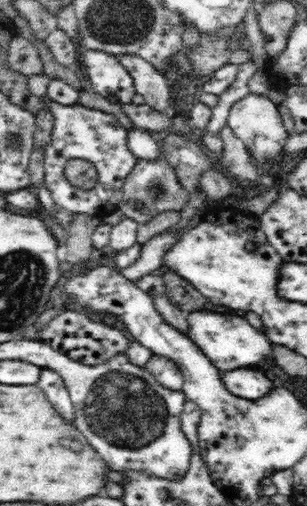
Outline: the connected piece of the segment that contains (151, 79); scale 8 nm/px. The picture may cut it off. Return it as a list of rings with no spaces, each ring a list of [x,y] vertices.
[[[122,54],[117,58],[128,69],[137,93],[143,96],[145,104],[165,113],[170,105],[171,93],[162,71],[137,54]]]

